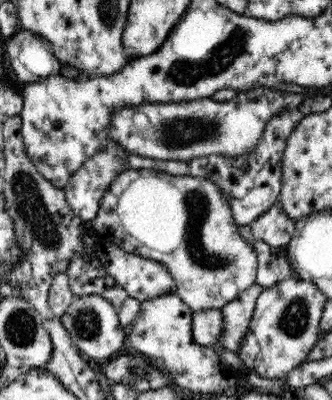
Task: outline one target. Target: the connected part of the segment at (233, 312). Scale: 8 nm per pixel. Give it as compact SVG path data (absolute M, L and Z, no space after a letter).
M257 283L243 291L235 300L231 300L221 306L221 319L223 319L223 330L221 338L211 346L215 352L223 349L235 352L239 350L239 340L245 336L249 320L253 316L253 308L258 294L263 290Z

